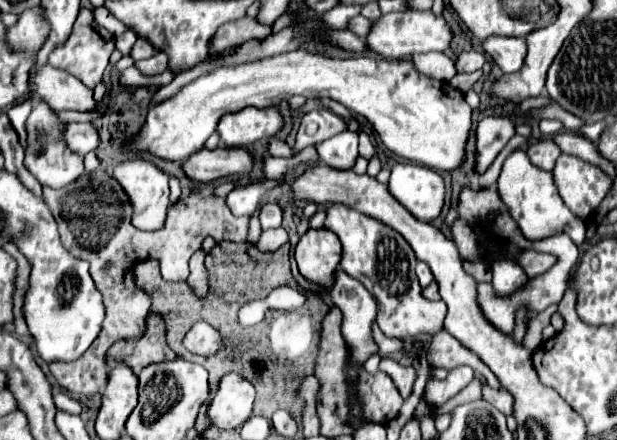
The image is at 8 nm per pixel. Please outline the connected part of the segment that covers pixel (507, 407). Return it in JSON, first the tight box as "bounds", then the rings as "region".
{"bounds":[482,384,514,414],"region":[[[482,384],[482,398],[486,402],[490,402],[492,406],[496,406],[500,412],[512,414],[512,402],[514,402],[514,398],[510,398],[510,392],[506,392],[502,388],[494,390],[488,384]]]}

